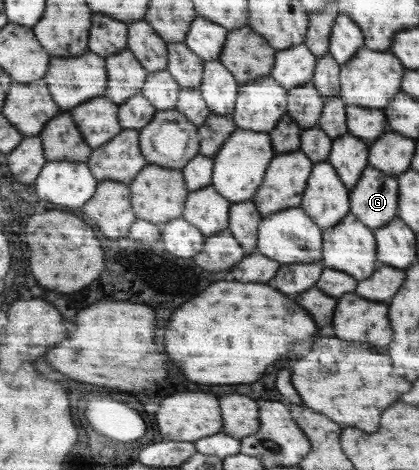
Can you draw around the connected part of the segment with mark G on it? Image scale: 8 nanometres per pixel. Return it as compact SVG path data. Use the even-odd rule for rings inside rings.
M369 165L365 177L361 177L361 185L352 190L352 214L375 231L399 217L399 196L399 178Z

